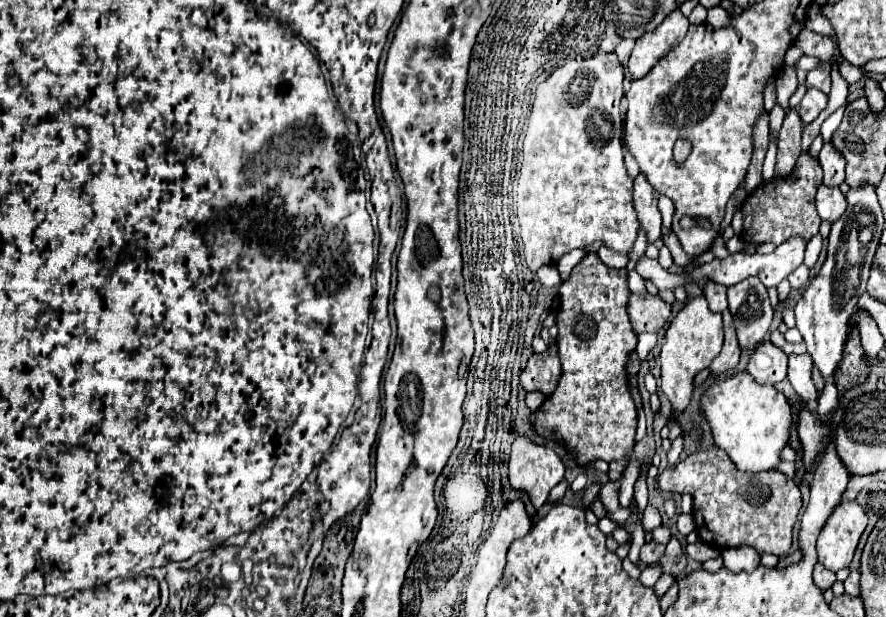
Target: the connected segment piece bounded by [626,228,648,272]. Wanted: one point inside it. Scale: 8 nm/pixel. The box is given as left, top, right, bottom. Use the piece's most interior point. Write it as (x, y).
(640, 246)

